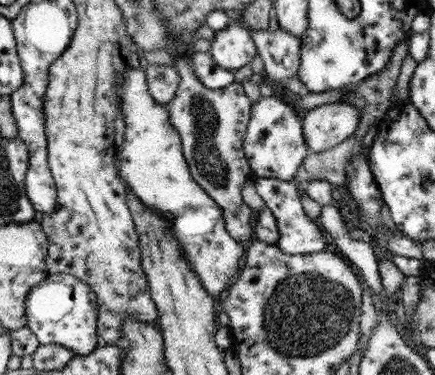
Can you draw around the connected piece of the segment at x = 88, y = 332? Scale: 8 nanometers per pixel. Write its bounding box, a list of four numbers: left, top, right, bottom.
[26,274,102,355]

